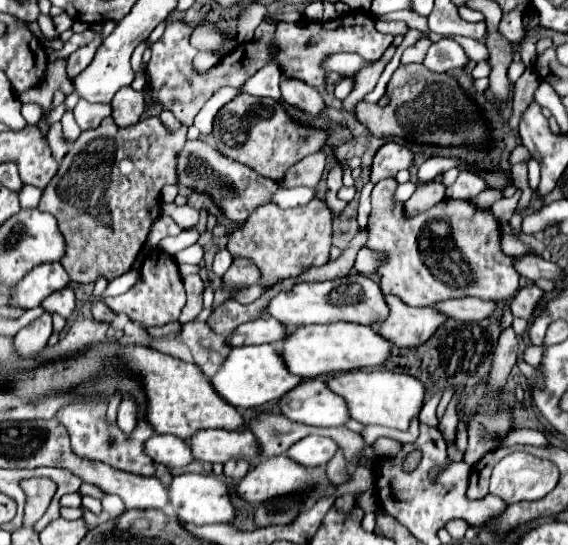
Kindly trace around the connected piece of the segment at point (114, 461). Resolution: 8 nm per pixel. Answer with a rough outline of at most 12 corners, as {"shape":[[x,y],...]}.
{"shape":[[108,398],[68,402],[56,412],[74,454],[116,470],[156,474],[144,454],[146,418],[128,436],[108,422]]}

